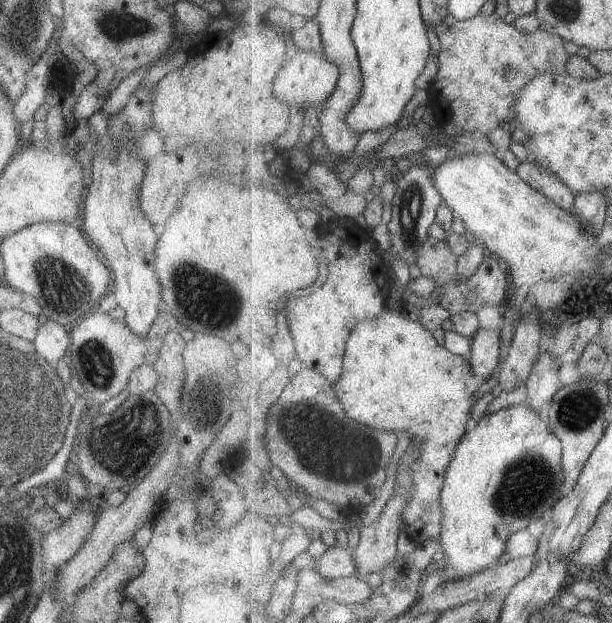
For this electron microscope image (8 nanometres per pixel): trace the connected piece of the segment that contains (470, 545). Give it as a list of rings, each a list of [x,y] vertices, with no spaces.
[[[526,403],[487,413],[473,430],[464,434],[449,463],[440,494],[444,516],[441,547],[446,558],[443,567],[445,582],[464,579],[495,566],[515,533],[551,514],[551,508],[562,498],[563,484],[567,485],[562,467],[563,449],[562,440],[552,431],[546,418]]]

